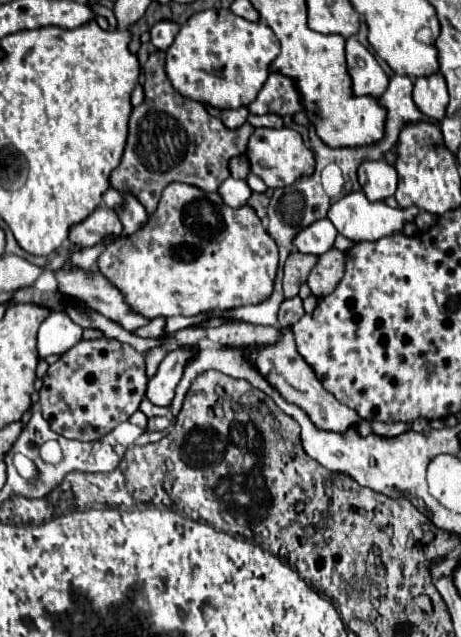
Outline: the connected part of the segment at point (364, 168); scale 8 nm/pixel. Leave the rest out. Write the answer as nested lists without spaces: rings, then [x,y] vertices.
[[[367,161],[359,167],[359,183],[369,201],[385,201],[395,195],[397,171],[385,161]]]

